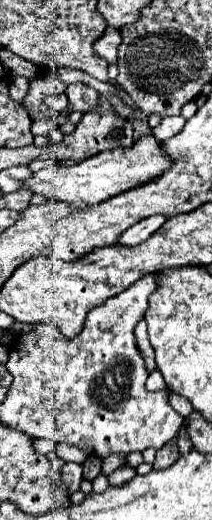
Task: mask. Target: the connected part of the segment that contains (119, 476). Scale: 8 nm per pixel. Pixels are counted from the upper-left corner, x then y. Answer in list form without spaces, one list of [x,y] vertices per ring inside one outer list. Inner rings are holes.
[[[124,465],[122,469],[118,469],[118,471],[114,471],[112,475],[108,475],[108,481],[110,487],[120,487],[120,485],[124,485],[124,483],[128,483],[132,477],[136,475],[136,471],[132,469],[132,467],[128,467],[128,465]]]

